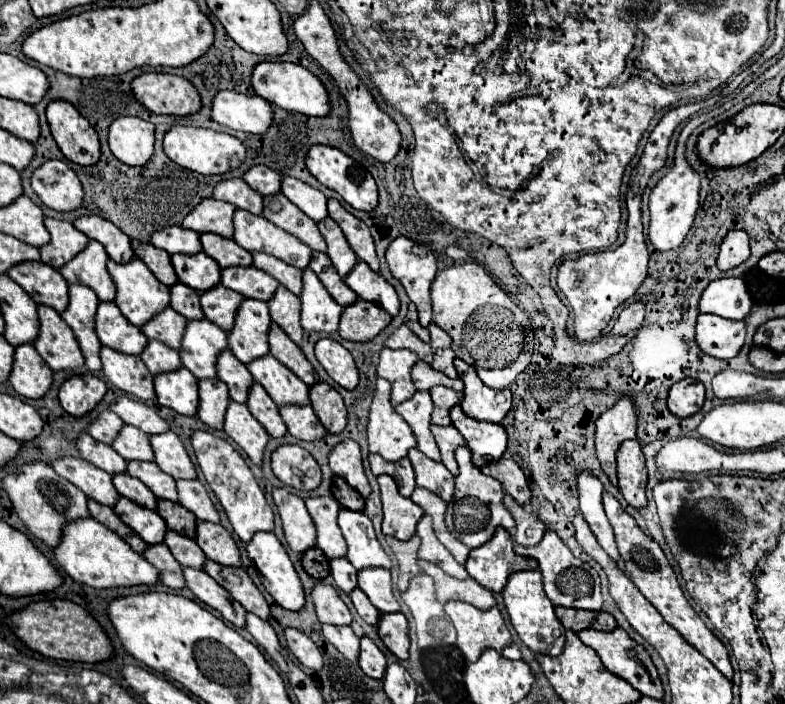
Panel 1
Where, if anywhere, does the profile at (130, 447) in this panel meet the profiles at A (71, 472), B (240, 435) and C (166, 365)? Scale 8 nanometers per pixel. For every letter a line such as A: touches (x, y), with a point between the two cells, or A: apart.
A: apart
B: apart
C: apart

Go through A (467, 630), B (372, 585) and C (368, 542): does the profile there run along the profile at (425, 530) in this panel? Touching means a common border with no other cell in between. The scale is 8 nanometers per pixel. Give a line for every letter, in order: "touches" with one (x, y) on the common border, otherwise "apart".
A: apart
B: apart
C: apart

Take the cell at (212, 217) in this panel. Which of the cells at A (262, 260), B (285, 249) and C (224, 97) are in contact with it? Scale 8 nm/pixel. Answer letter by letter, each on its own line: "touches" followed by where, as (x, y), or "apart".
A: apart
B: touches (233, 223)
C: apart

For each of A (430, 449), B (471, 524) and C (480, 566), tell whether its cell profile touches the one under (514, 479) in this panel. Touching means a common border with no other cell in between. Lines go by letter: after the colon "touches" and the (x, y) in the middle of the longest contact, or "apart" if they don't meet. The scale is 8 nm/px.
A: apart
B: touches (494, 479)
C: apart

